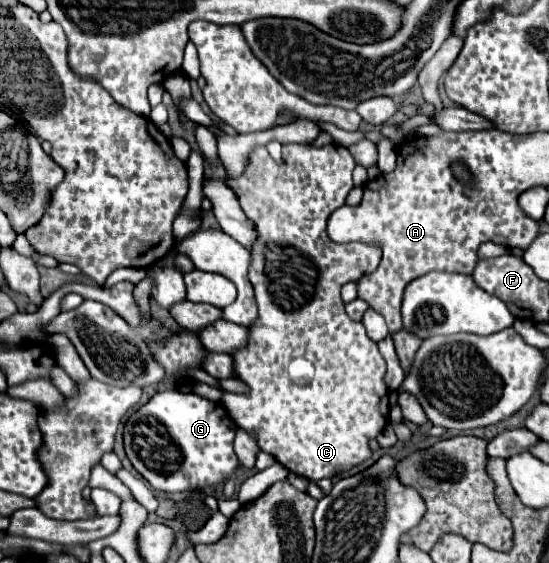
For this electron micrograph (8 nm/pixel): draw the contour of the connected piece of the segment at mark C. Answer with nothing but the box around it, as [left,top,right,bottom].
[221,143,389,481]

